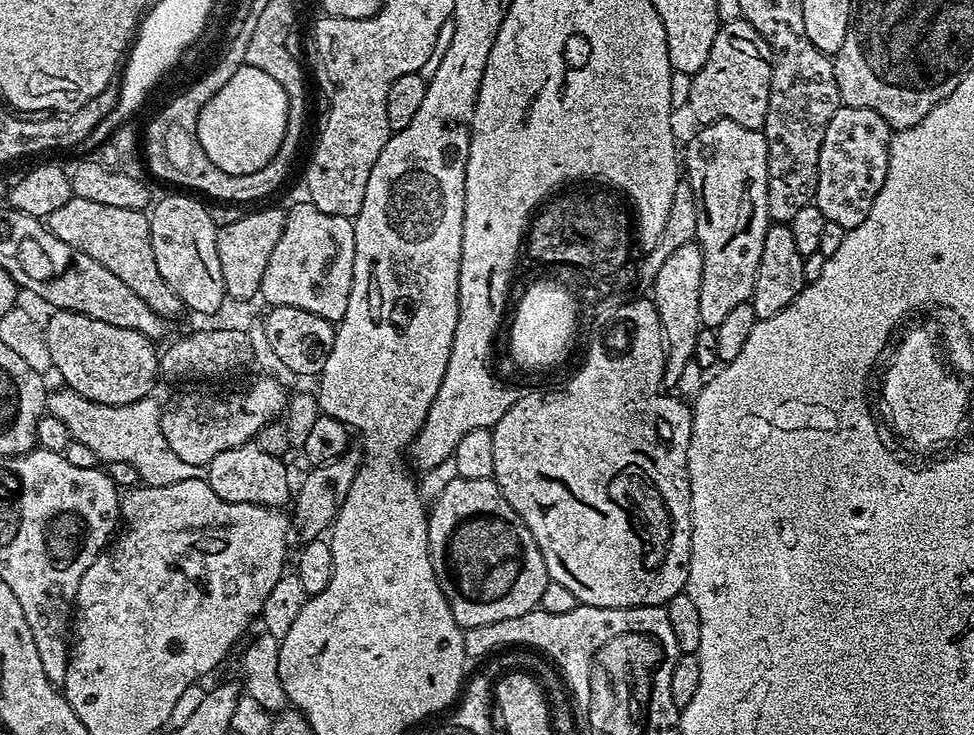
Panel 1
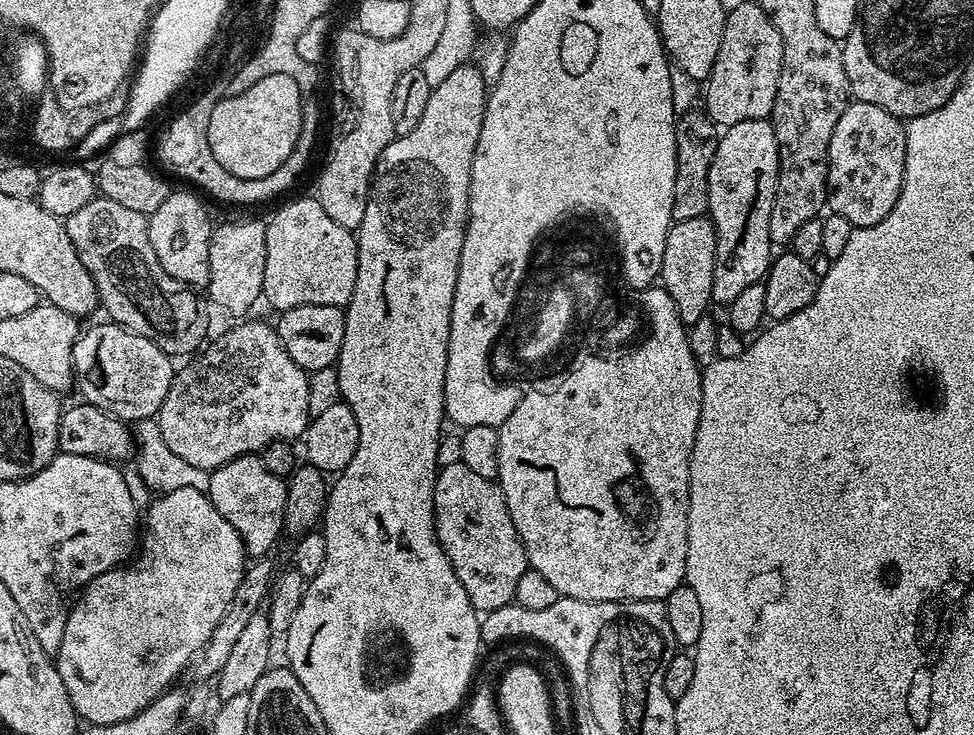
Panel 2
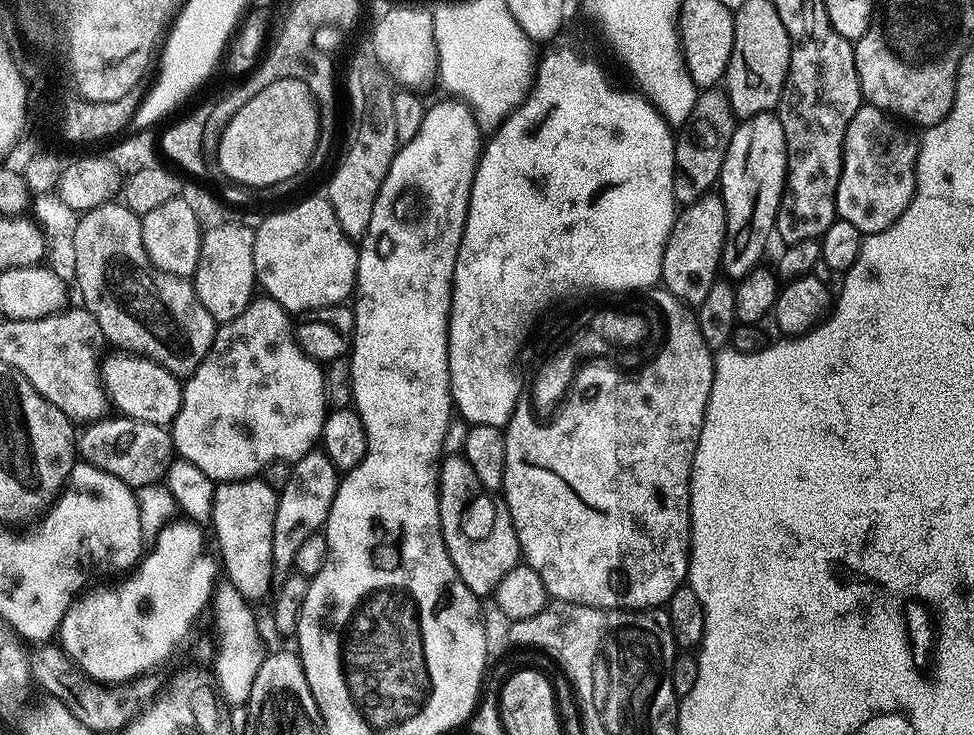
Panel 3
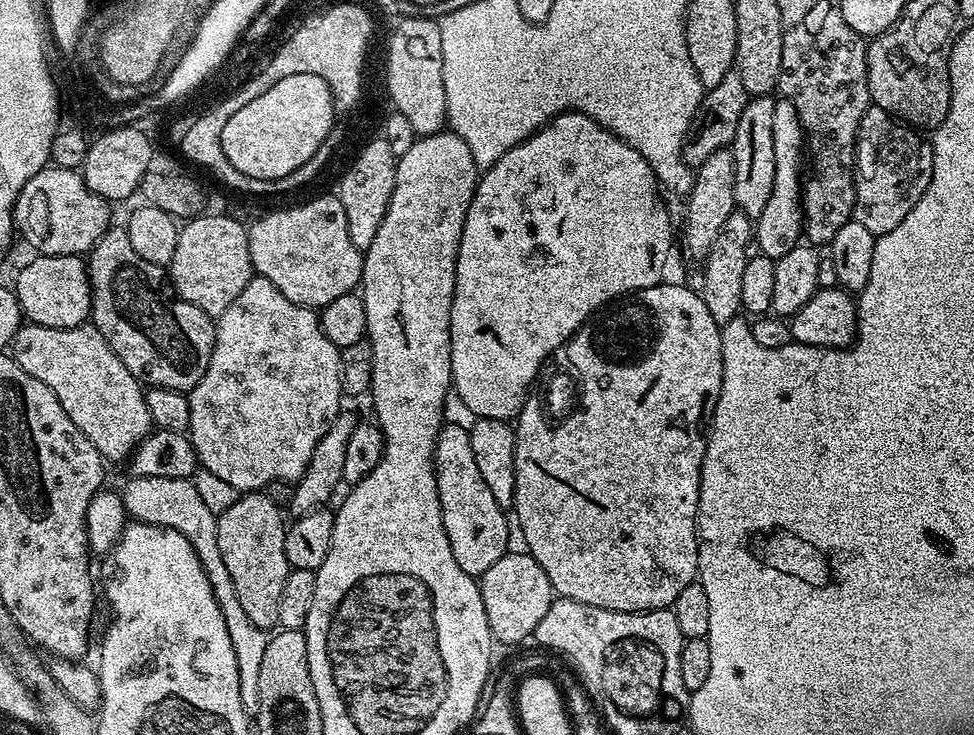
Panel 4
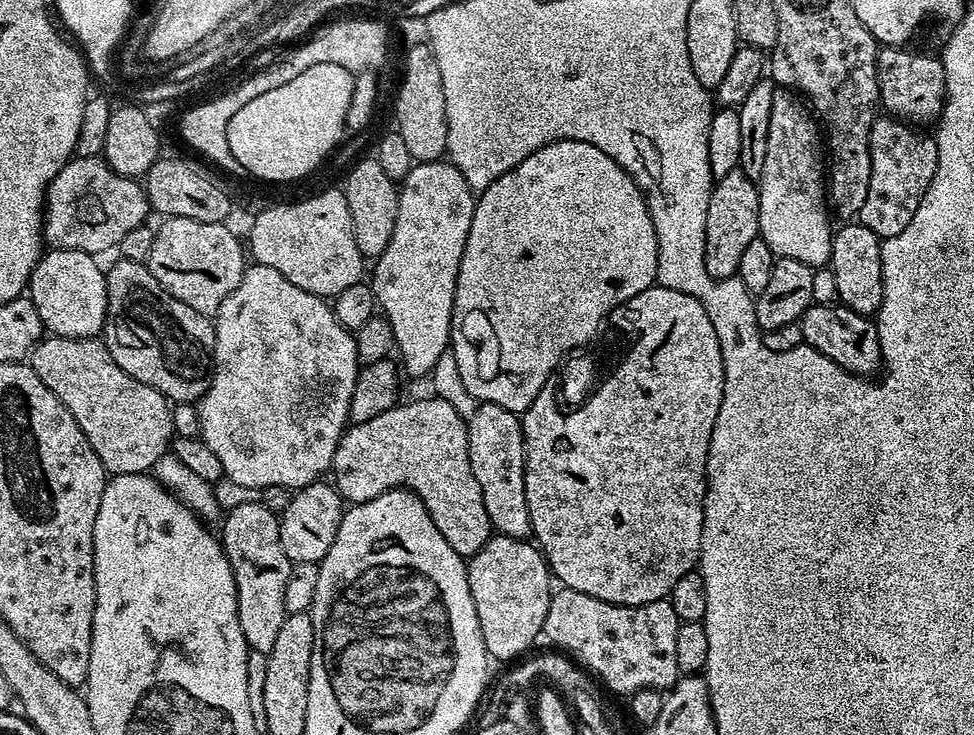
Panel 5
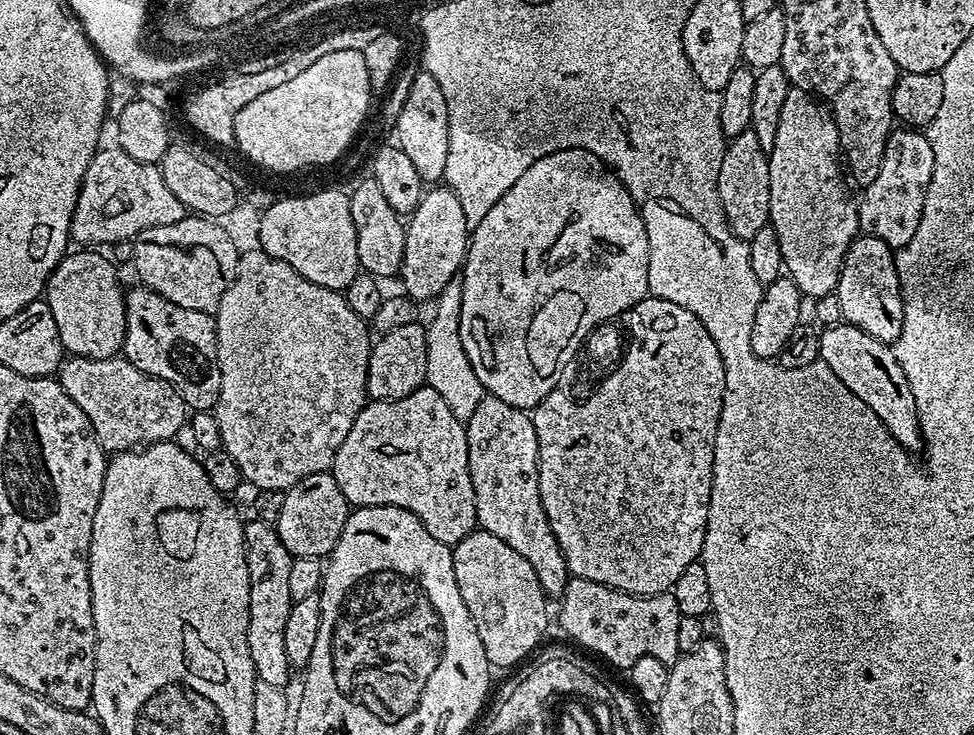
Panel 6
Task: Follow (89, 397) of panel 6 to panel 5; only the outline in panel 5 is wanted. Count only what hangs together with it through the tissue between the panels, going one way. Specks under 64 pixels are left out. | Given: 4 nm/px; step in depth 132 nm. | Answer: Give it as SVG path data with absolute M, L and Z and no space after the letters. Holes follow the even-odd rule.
M48 334L36 345L30 363L34 374L38 374L38 378L42 378L42 382L54 390L62 406L74 414L74 422L82 426L82 434L86 434L90 446L94 446L94 454L98 454L105 473L112 476L151 473L158 460L169 451L174 439L170 401L158 390L154 390L154 386L146 386L146 382L130 378L130 374L126 374L126 370L122 370L122 366L110 358L110 350L103 339L79 340Z

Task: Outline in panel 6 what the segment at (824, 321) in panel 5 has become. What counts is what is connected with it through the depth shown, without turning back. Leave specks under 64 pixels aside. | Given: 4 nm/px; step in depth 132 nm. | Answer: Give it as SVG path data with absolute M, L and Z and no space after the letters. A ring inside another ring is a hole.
M853 324L827 325L820 332L820 360L834 370L835 376L846 385L850 386L853 394L858 394L878 418L890 430L906 451L916 454L922 448L922 433L920 419L916 413L916 399L910 391L910 382L906 382L906 374L902 374L902 366L896 357L896 349L892 344L884 344L878 338L870 338L866 330L858 330Z

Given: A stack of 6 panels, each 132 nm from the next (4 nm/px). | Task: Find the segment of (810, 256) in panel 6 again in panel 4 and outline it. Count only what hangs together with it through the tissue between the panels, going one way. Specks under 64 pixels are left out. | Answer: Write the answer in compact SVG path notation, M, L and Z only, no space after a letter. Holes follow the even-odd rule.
M780 98L777 99L776 105L774 106L774 188L770 190L770 198L766 201L766 207L762 209L762 214L755 217L754 220L754 244L758 249L759 255L768 256L770 259L776 261L780 256L786 254L792 247L801 243L802 237L804 236L804 205L802 203L802 175L800 176L800 152L802 156L802 149L805 147L806 137L804 134L804 127L800 121L800 115L798 110L794 110L794 102Z

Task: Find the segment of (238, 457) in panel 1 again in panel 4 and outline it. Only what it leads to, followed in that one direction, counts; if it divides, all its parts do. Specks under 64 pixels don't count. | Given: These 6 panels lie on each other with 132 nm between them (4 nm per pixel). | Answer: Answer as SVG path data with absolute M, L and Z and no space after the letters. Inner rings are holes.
M257 490L237 495L234 506L217 515L222 562L230 572L230 581L234 582L242 609L254 626L263 630L272 630L278 625L278 598L282 598L282 586L290 571L284 553L286 520L280 517L280 512L281 505Z

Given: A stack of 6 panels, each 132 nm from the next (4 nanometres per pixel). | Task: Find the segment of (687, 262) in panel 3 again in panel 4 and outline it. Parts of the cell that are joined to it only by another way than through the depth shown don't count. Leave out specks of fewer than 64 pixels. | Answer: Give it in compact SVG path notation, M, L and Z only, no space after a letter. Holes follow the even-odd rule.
M731 147L719 148L706 162L695 169L692 178L692 190L686 197L688 205L684 208L684 225L678 228L678 244L684 247L684 252L696 262L703 261L704 255L714 244L718 230L732 212L737 211L734 198L734 158Z

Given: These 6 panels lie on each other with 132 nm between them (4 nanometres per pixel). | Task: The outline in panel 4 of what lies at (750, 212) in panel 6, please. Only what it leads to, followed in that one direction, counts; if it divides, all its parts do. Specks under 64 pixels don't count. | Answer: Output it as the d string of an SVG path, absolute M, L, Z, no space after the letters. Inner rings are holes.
M737 210L726 218L722 230L718 230L718 236L714 238L714 244L710 246L710 250L704 255L702 261L704 285L699 285L698 291L702 302L706 302L706 310L710 310L710 314L713 315L718 325L722 326L726 321L733 320L741 315L742 273L746 270L746 262L753 244L753 217Z

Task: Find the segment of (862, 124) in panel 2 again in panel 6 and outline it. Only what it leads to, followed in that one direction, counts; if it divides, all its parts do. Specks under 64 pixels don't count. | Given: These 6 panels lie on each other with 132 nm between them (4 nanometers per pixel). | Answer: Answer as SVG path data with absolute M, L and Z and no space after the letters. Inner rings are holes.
M907 126L892 131L884 147L884 156L880 159L878 178L863 185L864 197L858 200L860 232L865 236L882 238L882 242L893 250L906 246L918 230L926 190L935 169L936 151L930 150L930 142L923 131Z

